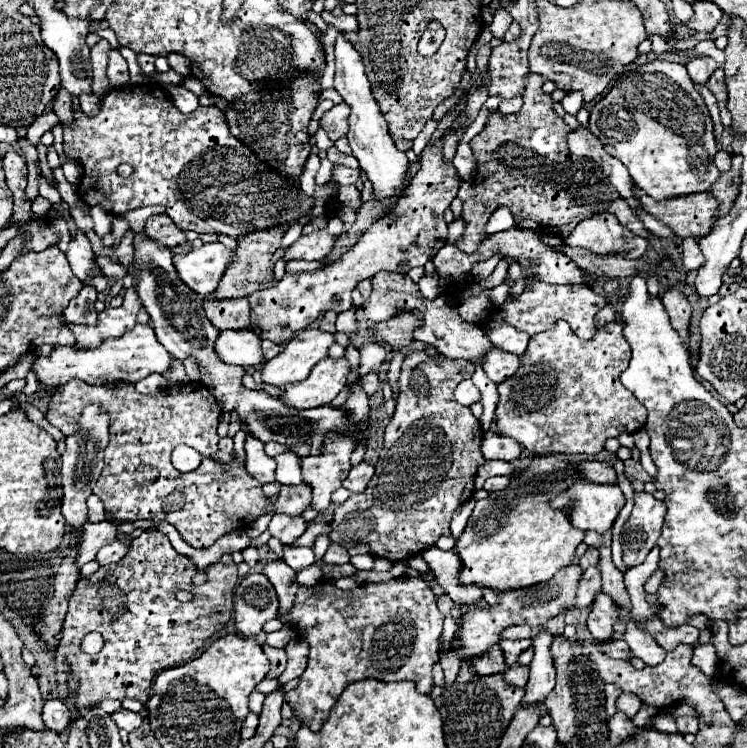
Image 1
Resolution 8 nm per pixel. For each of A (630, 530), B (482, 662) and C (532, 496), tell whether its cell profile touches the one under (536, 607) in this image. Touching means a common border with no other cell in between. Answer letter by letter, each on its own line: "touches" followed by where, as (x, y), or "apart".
A: apart
B: touches (483, 651)
C: touches (537, 583)

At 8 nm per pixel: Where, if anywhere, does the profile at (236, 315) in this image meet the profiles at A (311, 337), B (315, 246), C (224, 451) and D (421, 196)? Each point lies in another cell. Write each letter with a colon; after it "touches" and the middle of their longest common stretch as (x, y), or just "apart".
A: apart
B: apart
C: apart
D: touches (250, 312)

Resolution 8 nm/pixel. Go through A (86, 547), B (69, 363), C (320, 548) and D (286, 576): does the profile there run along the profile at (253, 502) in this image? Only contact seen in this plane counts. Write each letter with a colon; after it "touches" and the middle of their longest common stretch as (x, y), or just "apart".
A: touches (110, 522)
B: touches (81, 382)
C: apart
D: apart

